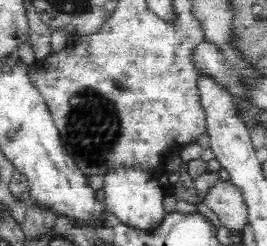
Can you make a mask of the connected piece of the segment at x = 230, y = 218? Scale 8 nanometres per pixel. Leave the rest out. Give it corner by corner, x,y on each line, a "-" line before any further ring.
217,181
208,187
204,201
229,230
243,230
247,223
247,208
240,190
230,182

